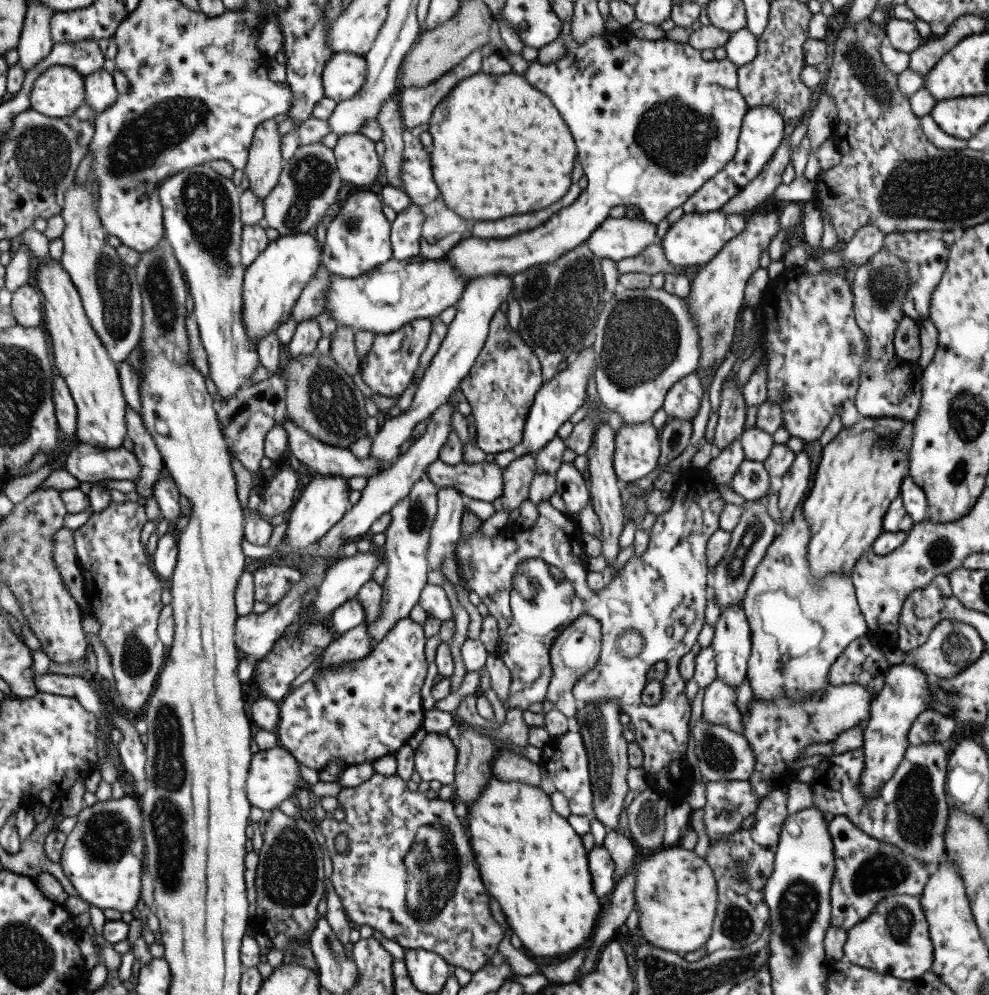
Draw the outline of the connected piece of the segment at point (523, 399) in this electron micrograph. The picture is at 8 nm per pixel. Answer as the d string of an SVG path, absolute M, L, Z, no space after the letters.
M499 309L489 321L488 335L470 371L458 384L463 400L467 401L473 417L476 448L485 455L512 450L521 443L523 423L529 413L534 394L542 384L540 362L517 330L507 324Z

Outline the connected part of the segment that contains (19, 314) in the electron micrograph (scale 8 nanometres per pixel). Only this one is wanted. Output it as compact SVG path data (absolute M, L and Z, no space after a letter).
M32 283L16 288L11 295L9 313L16 324L25 328L37 327L42 324L42 298Z

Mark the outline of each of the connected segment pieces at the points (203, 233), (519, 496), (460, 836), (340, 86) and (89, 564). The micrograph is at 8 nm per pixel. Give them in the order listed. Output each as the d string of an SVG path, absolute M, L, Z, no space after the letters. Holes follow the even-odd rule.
M207 164L192 166L185 170L180 170L177 174L167 177L158 188L158 197L160 205L162 206L162 224L164 228L164 237L169 241L173 254L179 263L180 270L184 276L188 293L191 295L193 300L193 314L195 314L195 322L198 328L198 335L207 353L207 360L210 370L209 385L213 393L218 393L221 399L226 399L230 396L235 396L236 392L241 388L251 384L250 376L252 375L253 369L257 366L258 356L256 353L255 342L250 342L246 338L244 326L241 322L241 307L242 307L242 278L244 275L244 266L240 261L239 245L240 245L240 234L243 230L243 225L239 223L240 218L240 206L238 205L238 198L240 197L240 189L233 185L229 178L225 179L224 176L217 174L212 168L209 168Z
M533 454L517 457L502 469L503 490L501 490L501 496L492 503L494 512L513 510L526 501L533 469L535 469Z
M373 773L373 776L369 777L369 780L361 782L358 786L341 788L336 795L336 799L339 805L343 806L345 817L341 821L323 819L320 822L320 830L325 839L327 856L329 856L332 864L332 873L329 879L335 894L339 897L339 901L341 901L341 906L347 918L359 927L369 926L373 931L381 933L384 938L396 942L404 949L422 948L423 950L433 952L433 954L437 954L442 960L445 960L448 966L450 965L453 968L463 968L463 970L467 970L467 972L473 974L484 967L489 962L489 958L492 958L495 951L498 950L498 945L501 943L501 939L504 938L504 932L491 916L489 910L490 896L485 891L478 870L473 866L474 855L467 840L468 835L459 824L457 816L453 813L451 799L447 801L438 799L437 797L429 799L419 791L409 791L405 785L405 781L401 780L396 774L381 776L377 773ZM337 834L347 836L349 850L345 856L341 856L341 854L337 854L333 850L333 840L335 840Z
M350 52L333 53L321 72L323 97L335 102L347 100L356 93L367 76L367 65L363 56Z
M125 500L123 504L109 502L109 506L96 513L74 530L75 556L84 582L84 592L93 618L99 624L96 635L110 656L113 682L121 707L129 712L137 712L146 706L152 694L156 676L166 659L167 647L156 635L159 611L164 605L160 601L163 588L159 578L152 571L144 546L139 543L139 532L147 522L144 506Z

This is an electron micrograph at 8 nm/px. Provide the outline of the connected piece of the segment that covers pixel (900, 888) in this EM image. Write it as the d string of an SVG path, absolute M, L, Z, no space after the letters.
M840 814L834 816L828 823L828 831L833 843L834 873L829 892L830 925L841 931L849 931L855 924L861 923L869 915L875 904L885 897L895 895L907 895L918 897L929 878L929 872L925 869L927 864L921 864L918 860L905 856L896 846L889 846L880 840L875 840L863 834L855 828L846 816Z

